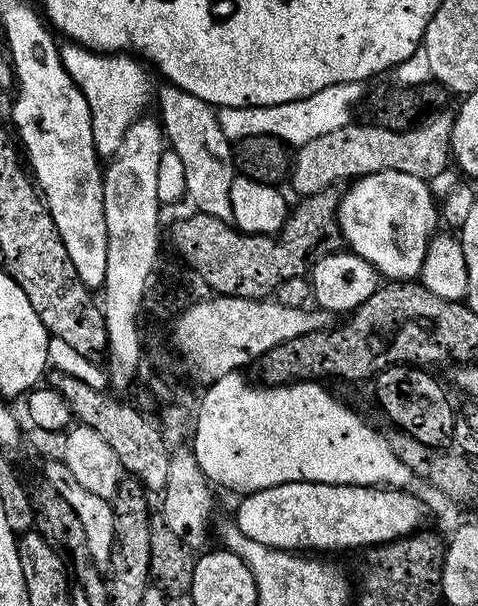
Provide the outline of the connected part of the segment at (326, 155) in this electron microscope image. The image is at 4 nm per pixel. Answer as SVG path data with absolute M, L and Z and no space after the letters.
M433 115L423 123L417 124L415 127L410 129L387 129L386 127L378 127L377 125L369 125L367 123L349 123L338 127L338 131L326 131L326 135L318 135L318 139L310 139L310 143L299 146L295 150L294 160L290 165L290 181L292 177L292 189L296 192L296 195L300 197L309 197L315 193L321 193L324 189L331 189L333 187L339 186L339 181L344 181L343 183L351 182L357 177L365 177L371 173L377 173L378 171L403 171L406 175L414 175L415 177L422 177L425 179L430 179L434 175L445 172L450 165L450 138L452 135L452 117L446 115L446 117L440 117L444 115Z

